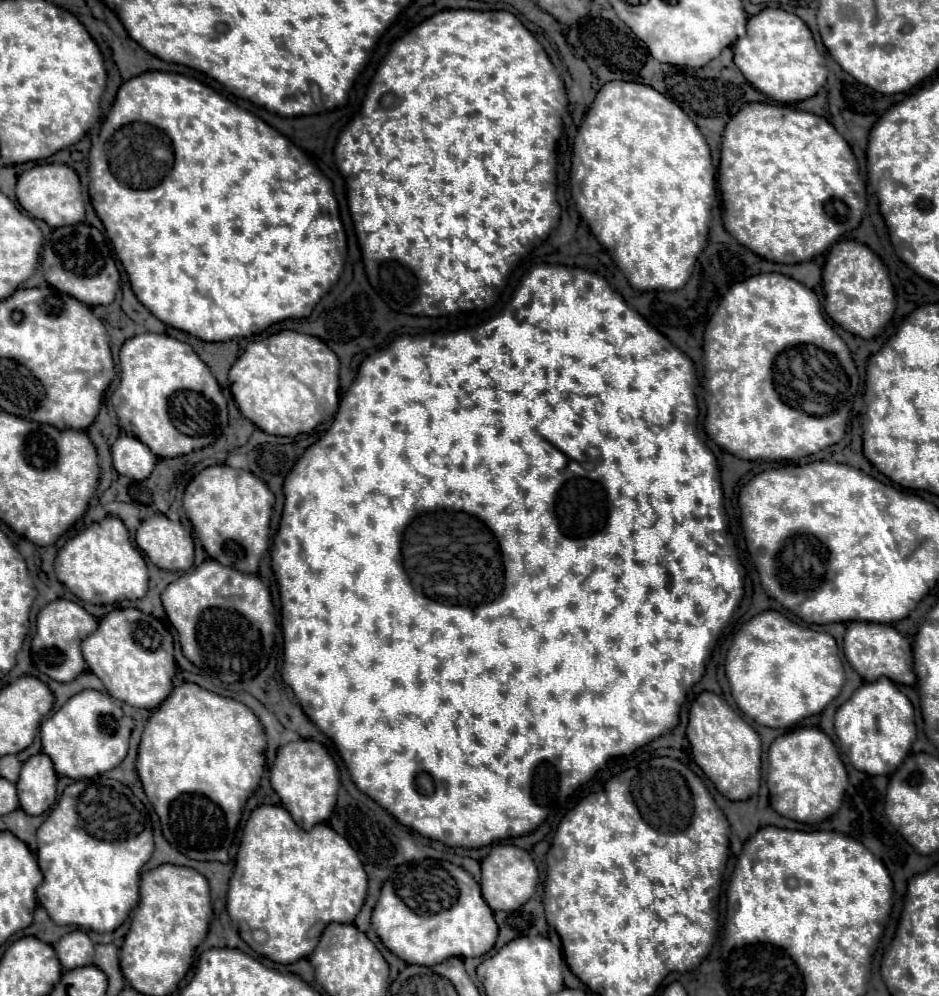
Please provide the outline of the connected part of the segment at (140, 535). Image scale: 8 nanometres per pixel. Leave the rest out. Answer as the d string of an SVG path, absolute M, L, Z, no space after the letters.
M158 513L136 531L136 545L148 555L148 559L168 571L188 571L194 565L194 541L182 523L170 521Z

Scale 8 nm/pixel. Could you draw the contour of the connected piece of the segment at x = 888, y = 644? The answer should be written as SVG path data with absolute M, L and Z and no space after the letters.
M862 621L848 623L846 635L844 635L844 655L846 655L848 663L852 665L852 669L866 681L876 681L878 677L884 675L900 685L914 685L916 683L912 645L908 643L906 637L902 637L890 625L862 623Z

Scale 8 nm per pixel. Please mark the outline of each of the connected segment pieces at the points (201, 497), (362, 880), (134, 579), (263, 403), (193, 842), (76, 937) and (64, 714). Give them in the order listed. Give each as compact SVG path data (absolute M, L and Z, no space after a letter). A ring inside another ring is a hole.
M212 465L200 471L184 491L184 511L206 553L242 573L258 573L258 563L268 549L274 495L254 473L228 465Z
M258 805L246 825L244 837L238 849L236 867L230 879L228 889L228 915L234 923L244 921L250 929L240 929L244 941L258 953L276 963L294 963L302 957L308 957L314 951L314 941L320 939L314 925L318 923L354 923L368 889L368 875L352 849L352 845L330 829L328 823L314 825L314 829L300 829L290 813L282 805ZM260 931L266 931L266 941L256 939Z
M108 515L108 519L102 519L70 538L68 543L58 551L56 561L54 561L58 581L64 583L80 601L94 603L94 605L116 603L122 599L142 599L148 589L148 569L146 569L144 557L140 555L138 549L132 547L130 533L128 533L124 521L118 517L116 519L110 519L110 517L114 517L114 515Z
M280 331L264 341L252 341L238 357L238 361L230 369L232 395L238 403L244 417L248 417L256 427L270 435L288 435L294 437L298 433L312 431L318 423L338 411L339 396L339 361L336 353L318 337L296 333L296 331Z
M182 683L174 687L170 697L166 697L166 701L152 711L144 727L136 759L138 777L160 817L162 833L170 845L190 859L226 863L242 807L260 783L266 763L264 751L264 727L244 703L206 691L196 683Z
M84 931L66 933L56 945L56 955L64 969L76 969L82 965L90 965L94 959L94 943Z
M84 689L70 697L52 717L40 725L40 739L44 753L54 761L58 775L88 779L110 771L124 761L128 753L130 731L132 721L124 721L124 711L108 693Z

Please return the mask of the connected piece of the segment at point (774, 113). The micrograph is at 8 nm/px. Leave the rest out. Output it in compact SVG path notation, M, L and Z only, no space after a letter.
M746 103L726 125L724 133L722 133L722 149L720 149L720 167L718 167L718 187L720 187L720 195L722 195L722 221L728 233L732 233L744 247L748 247L750 251L754 251L756 255L760 255L762 259L774 261L774 263L802 263L808 259L814 259L822 253L828 251L828 247L832 243L836 243L836 239L852 229L858 227L860 219L862 219L862 211L866 207L866 191L864 191L864 181L860 179L858 173L858 163L854 159L854 153L850 149L850 145L844 141L844 137L834 129L834 125L830 121L826 121L824 117L818 117L814 113L806 113L806 111L798 111L790 105L768 105L768 103Z

